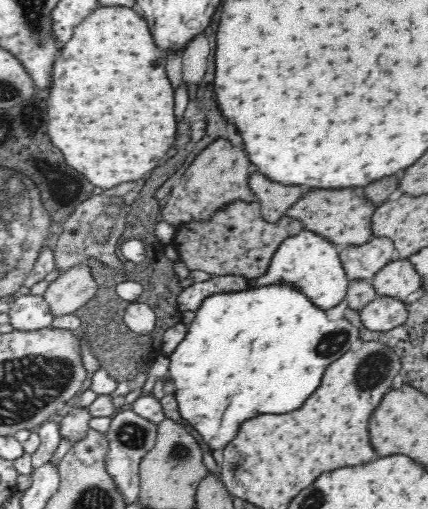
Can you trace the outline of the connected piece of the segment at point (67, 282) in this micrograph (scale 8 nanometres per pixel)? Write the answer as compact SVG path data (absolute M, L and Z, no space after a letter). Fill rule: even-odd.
M86 263L61 273L47 287L43 298L53 319L74 315L77 309L95 297L96 286Z

